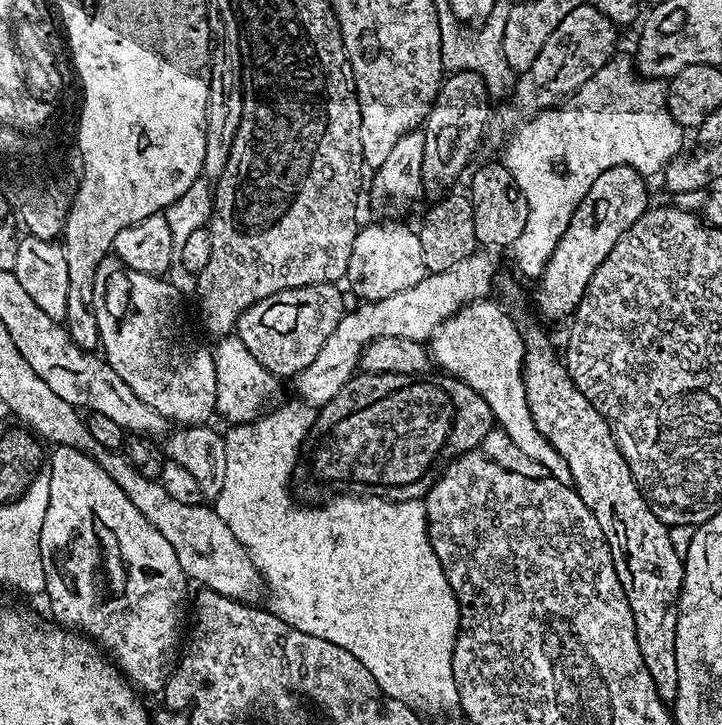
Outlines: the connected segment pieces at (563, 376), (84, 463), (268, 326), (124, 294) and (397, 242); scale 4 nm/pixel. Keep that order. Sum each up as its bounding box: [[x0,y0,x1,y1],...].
[[524,324,684,702],[40,446,190,693],[235,283,346,378],[92,254,216,426],[346,224,429,301]]

